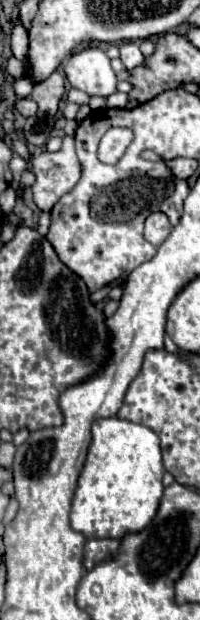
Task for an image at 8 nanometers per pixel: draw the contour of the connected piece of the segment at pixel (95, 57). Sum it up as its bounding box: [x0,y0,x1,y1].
[65,47,117,99]

